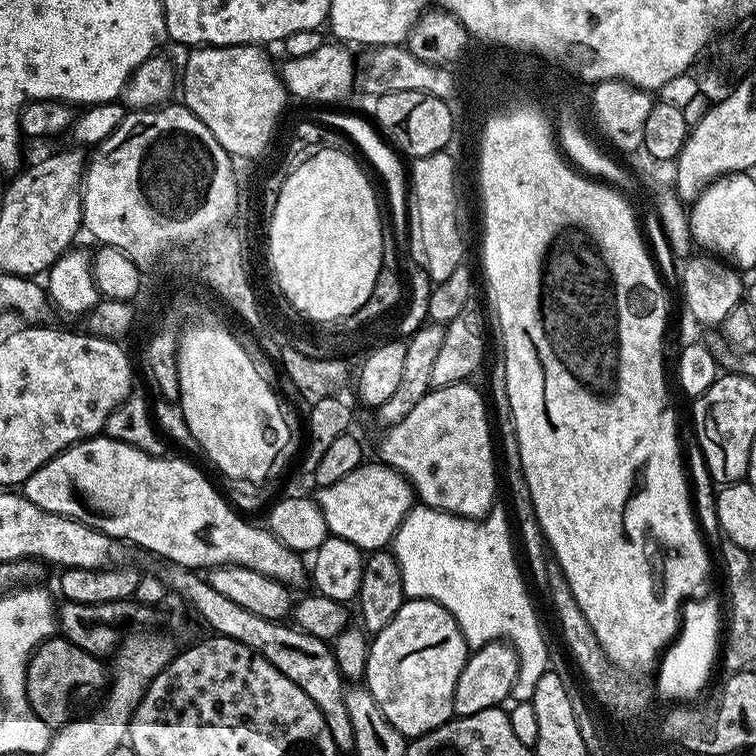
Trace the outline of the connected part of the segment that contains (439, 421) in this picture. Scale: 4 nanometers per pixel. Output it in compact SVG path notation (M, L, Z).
M448 384L427 392L402 422L385 431L388 433L380 444L379 459L408 479L415 499L423 507L478 520L497 503L498 464L492 461L494 432L488 429L490 412L485 397L483 400L479 390L470 385Z

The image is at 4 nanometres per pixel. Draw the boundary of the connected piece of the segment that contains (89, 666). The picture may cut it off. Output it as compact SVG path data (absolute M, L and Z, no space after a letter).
M57 634L51 640L42 641L28 659L26 694L34 714L42 718L49 728L63 728L77 719L80 707L91 696L99 697L106 688L106 664L99 656L91 656L86 650L74 646L74 642Z

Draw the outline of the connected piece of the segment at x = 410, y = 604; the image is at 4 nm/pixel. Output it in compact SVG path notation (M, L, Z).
M405 599L392 621L371 637L368 665L364 671L366 686L374 694L374 702L382 706L382 714L405 738L424 736L430 730L453 719L452 699L458 686L458 674L470 655L470 649L456 620L433 600Z

